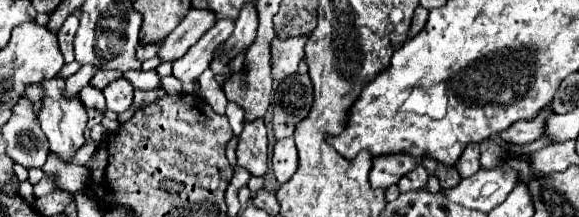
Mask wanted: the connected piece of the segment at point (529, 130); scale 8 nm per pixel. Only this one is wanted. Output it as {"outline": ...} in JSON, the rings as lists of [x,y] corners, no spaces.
{"outline":[[[541,111],[541,117],[535,117],[533,121],[517,121],[509,129],[505,129],[499,137],[507,143],[533,143],[541,137],[541,121],[545,121],[545,113]]]}

